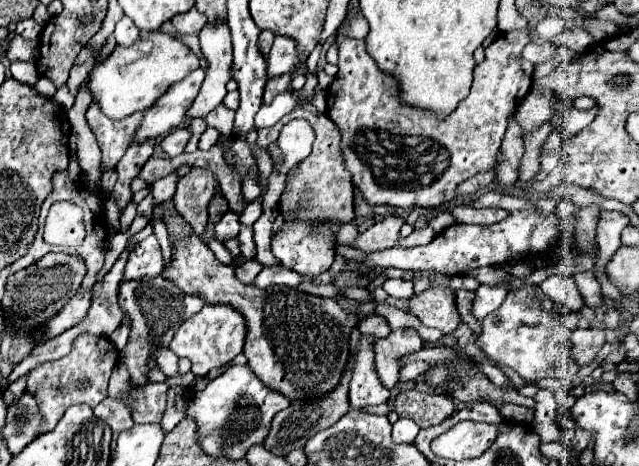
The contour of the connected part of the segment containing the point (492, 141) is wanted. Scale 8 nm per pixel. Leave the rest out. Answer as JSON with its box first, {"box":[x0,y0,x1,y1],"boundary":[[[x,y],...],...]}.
{"box":[327,30,533,210],"boundary":[[[525,30],[501,32],[493,44],[485,50],[485,60],[475,66],[475,80],[471,94],[457,106],[457,110],[445,120],[437,120],[431,112],[403,106],[399,102],[397,80],[379,72],[373,58],[365,50],[363,40],[337,36],[339,44],[339,72],[327,88],[327,116],[341,132],[341,152],[345,168],[353,176],[353,184],[361,190],[369,204],[389,204],[397,208],[429,208],[435,210],[441,204],[455,202],[457,186],[477,172],[493,166],[501,140],[507,130],[507,120],[515,112],[517,104],[527,96],[533,82],[533,64],[521,56],[523,48],[531,42]]]}

